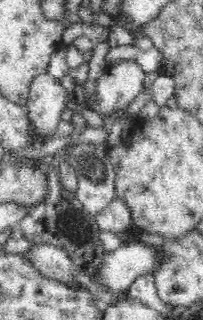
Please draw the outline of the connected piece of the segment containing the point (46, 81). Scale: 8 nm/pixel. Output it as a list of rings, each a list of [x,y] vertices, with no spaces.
[[[39,74],[29,86],[26,102],[34,132],[42,136],[55,134],[69,99],[69,92],[51,74]]]

